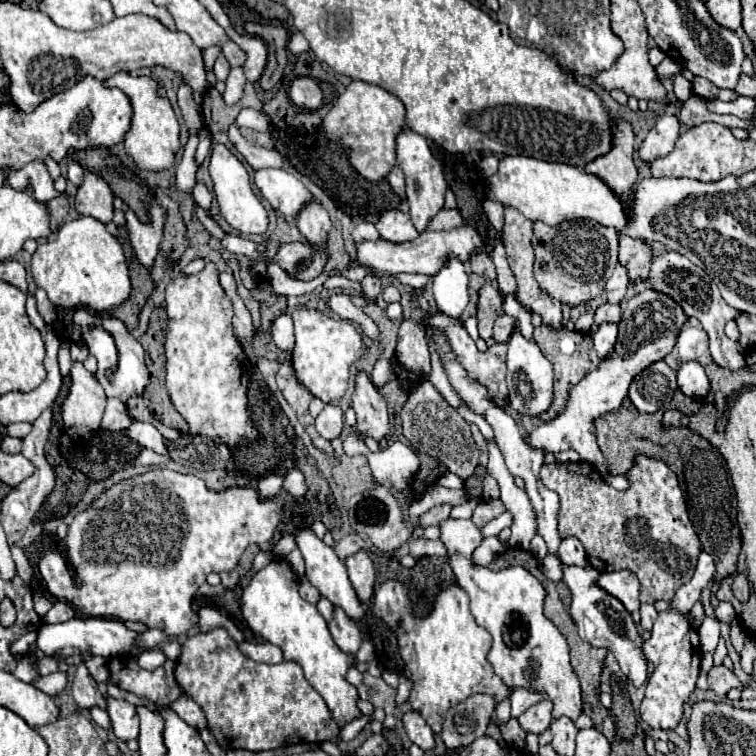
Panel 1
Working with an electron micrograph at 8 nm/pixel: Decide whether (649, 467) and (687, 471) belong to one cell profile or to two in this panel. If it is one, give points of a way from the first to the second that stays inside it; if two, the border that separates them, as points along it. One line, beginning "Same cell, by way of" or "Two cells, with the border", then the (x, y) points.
Two cells, with the border (625, 475), (634, 464), (636, 455), (644, 454), (663, 461), (678, 476), (688, 511)

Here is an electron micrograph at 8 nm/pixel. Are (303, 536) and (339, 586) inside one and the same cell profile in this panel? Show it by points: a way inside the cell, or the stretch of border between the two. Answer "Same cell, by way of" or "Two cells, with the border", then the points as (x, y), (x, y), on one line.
Same cell, by way of (325, 567)

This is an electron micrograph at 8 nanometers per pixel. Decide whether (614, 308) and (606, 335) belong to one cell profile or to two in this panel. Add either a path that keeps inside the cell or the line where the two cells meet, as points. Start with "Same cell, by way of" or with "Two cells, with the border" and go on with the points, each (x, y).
Two cells, with the border (591, 332), (594, 332), (602, 323), (605, 322), (617, 324)

